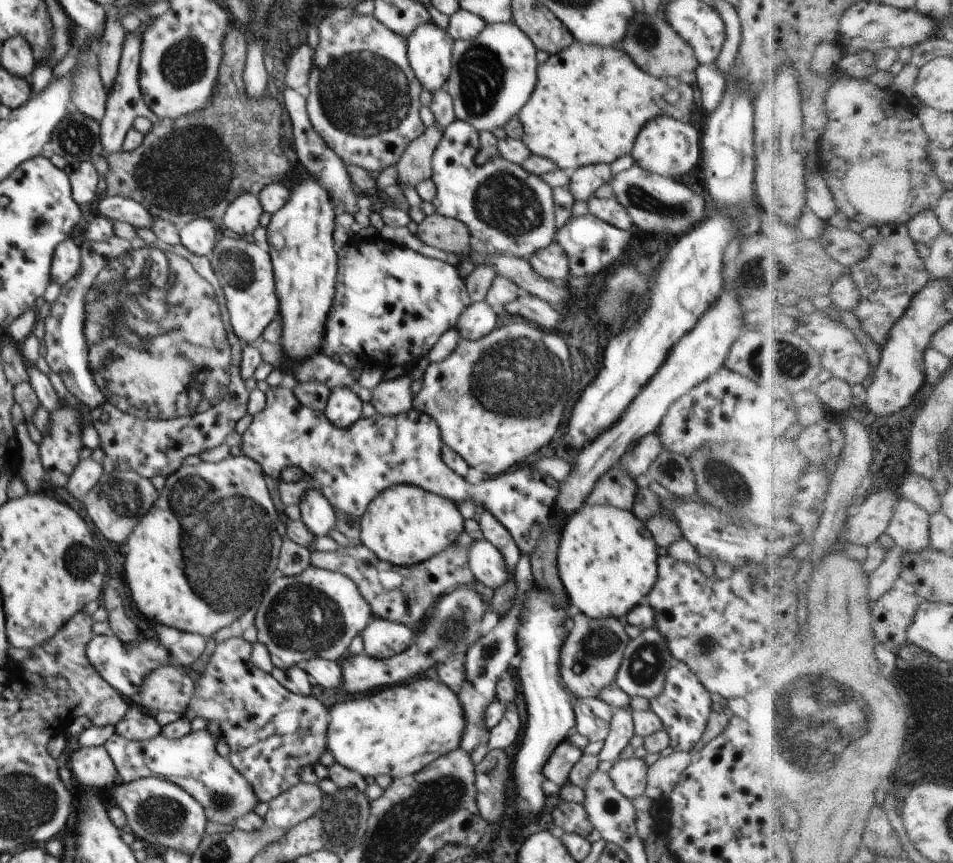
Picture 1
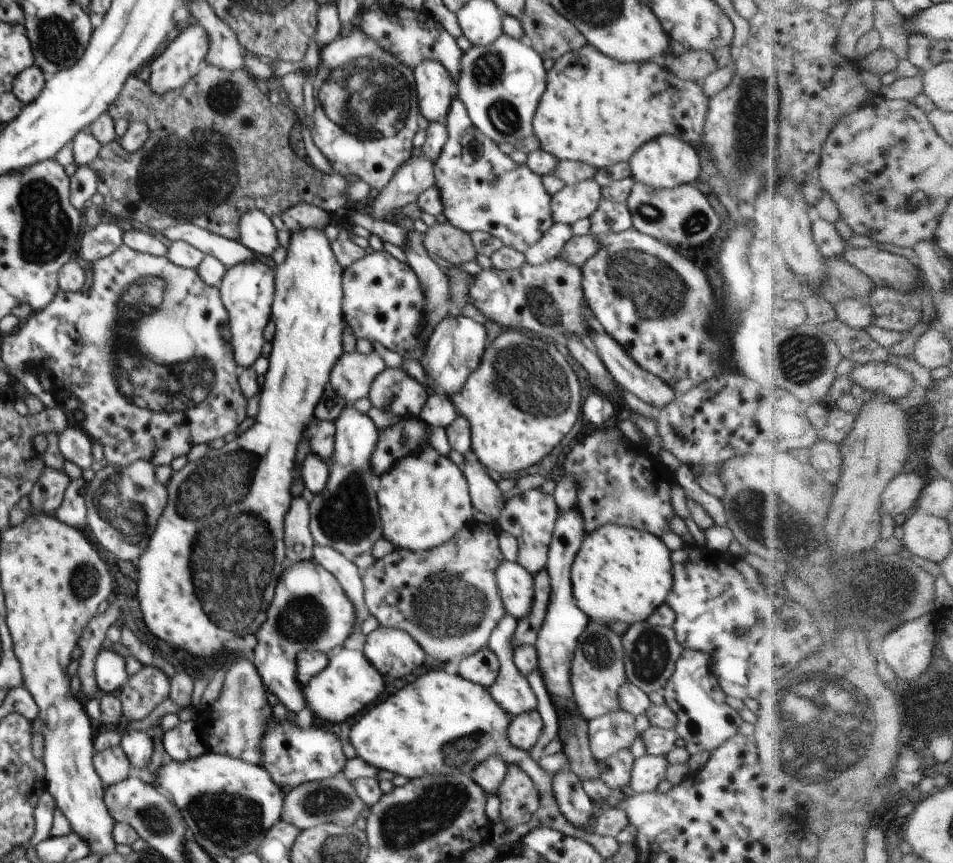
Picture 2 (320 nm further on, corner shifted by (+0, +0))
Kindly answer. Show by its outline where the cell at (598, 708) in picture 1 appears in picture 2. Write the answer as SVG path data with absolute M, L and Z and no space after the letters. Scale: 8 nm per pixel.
M622 708L588 721L587 737L596 762L630 749L640 734L634 722L635 715Z

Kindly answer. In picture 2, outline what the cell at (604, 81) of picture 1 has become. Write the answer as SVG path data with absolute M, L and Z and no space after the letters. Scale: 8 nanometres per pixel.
M590 44L561 56L547 72L547 87L539 100L534 118L534 135L539 138L541 148L560 161L590 163L597 170L629 162L630 157L644 143L662 135L672 135L698 147L703 137L705 116L709 107L709 96L701 84L690 81L690 104L688 112L674 110L680 102L680 79L672 74L660 61L625 63L606 56Z

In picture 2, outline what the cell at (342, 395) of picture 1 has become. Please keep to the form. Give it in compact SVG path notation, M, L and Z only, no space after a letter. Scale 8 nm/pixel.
M346 405L334 421L334 450L329 466L329 479L321 493L309 504L309 529L316 545L341 552L348 560L358 554L370 553L374 543L383 536L379 522L377 480L371 471L371 459L378 442L375 422L365 414Z

